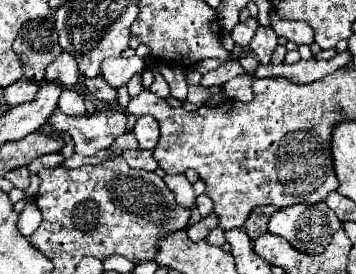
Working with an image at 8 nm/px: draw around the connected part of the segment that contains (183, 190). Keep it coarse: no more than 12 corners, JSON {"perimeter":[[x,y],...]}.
{"perimeter":[[166,175],[176,201],[190,209],[196,195],[186,175]]}

